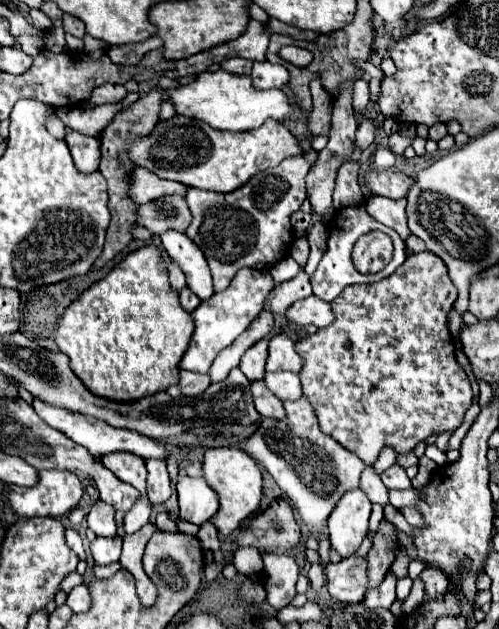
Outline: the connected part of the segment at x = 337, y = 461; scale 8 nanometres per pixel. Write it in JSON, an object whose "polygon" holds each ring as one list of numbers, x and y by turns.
{"polygon":[[305,397,293,403,287,401,285,411,285,421,263,419,255,435,239,443,239,447,273,475,277,485,287,493,289,501,295,503,299,517,311,531,325,531,327,517,331,515,337,501,351,487,359,485,365,463,319,431,317,415]]}

